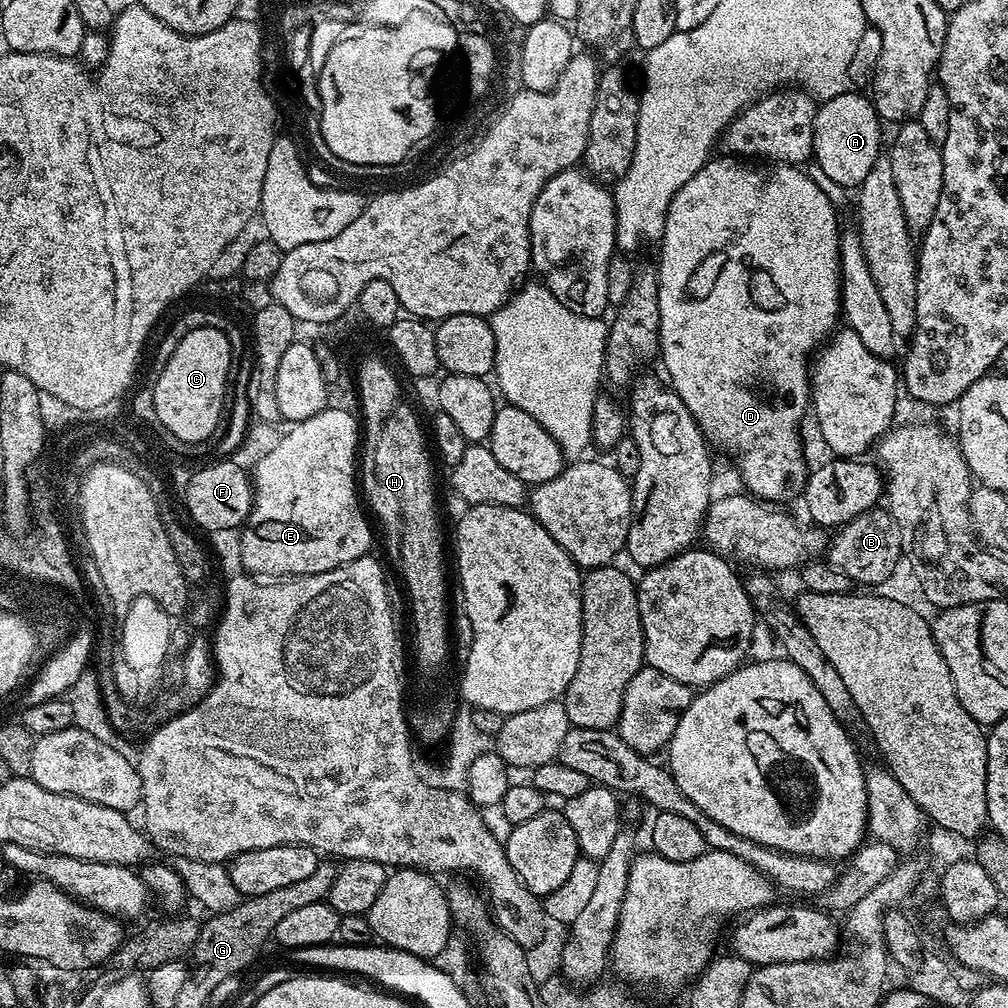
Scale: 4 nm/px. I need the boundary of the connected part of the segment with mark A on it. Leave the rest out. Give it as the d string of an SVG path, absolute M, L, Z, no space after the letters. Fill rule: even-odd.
M856 90L838 94L838 98L823 101L816 109L812 155L814 164L832 184L855 189L870 174L870 166L881 159L880 127L882 121L876 106L867 95L859 96Z

